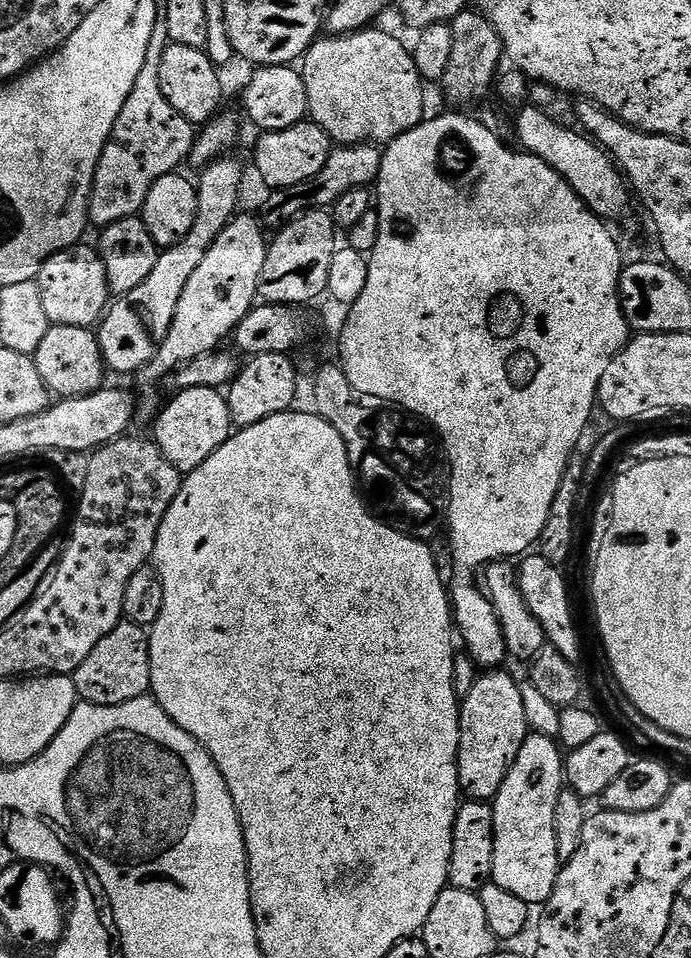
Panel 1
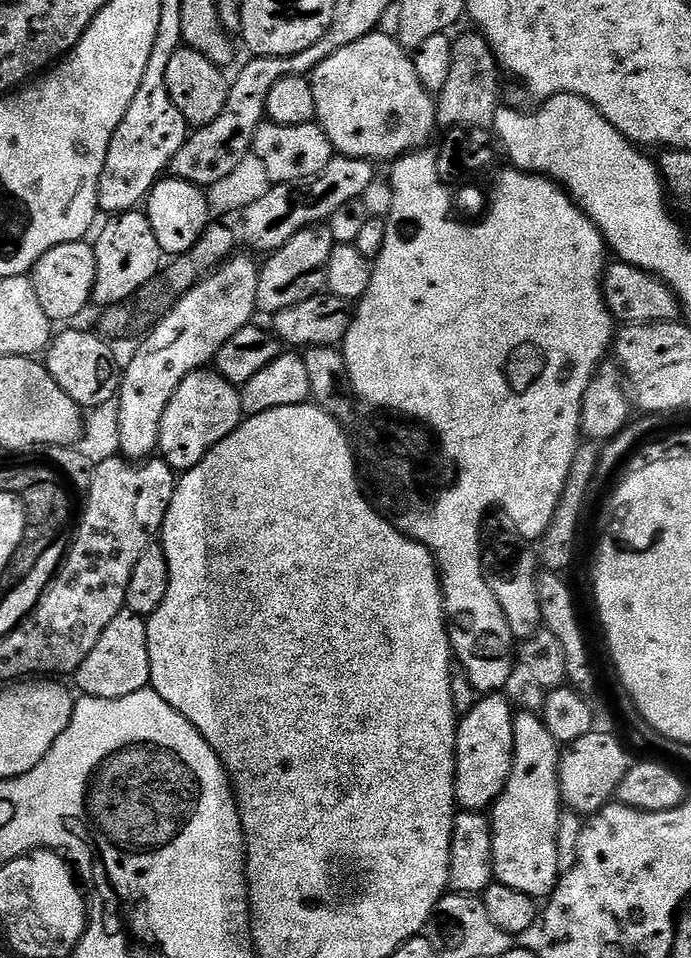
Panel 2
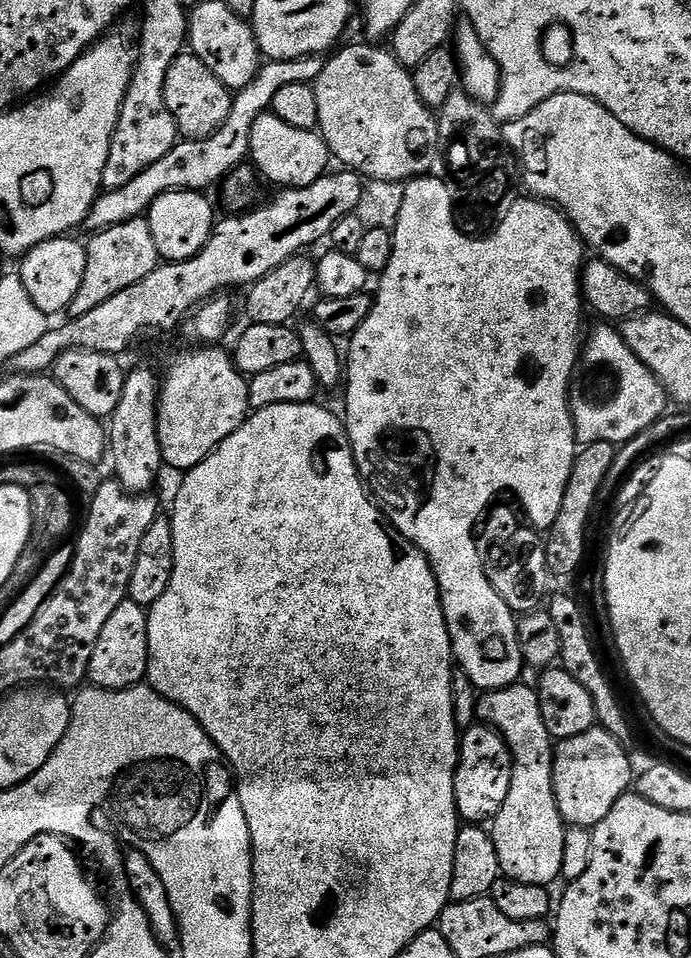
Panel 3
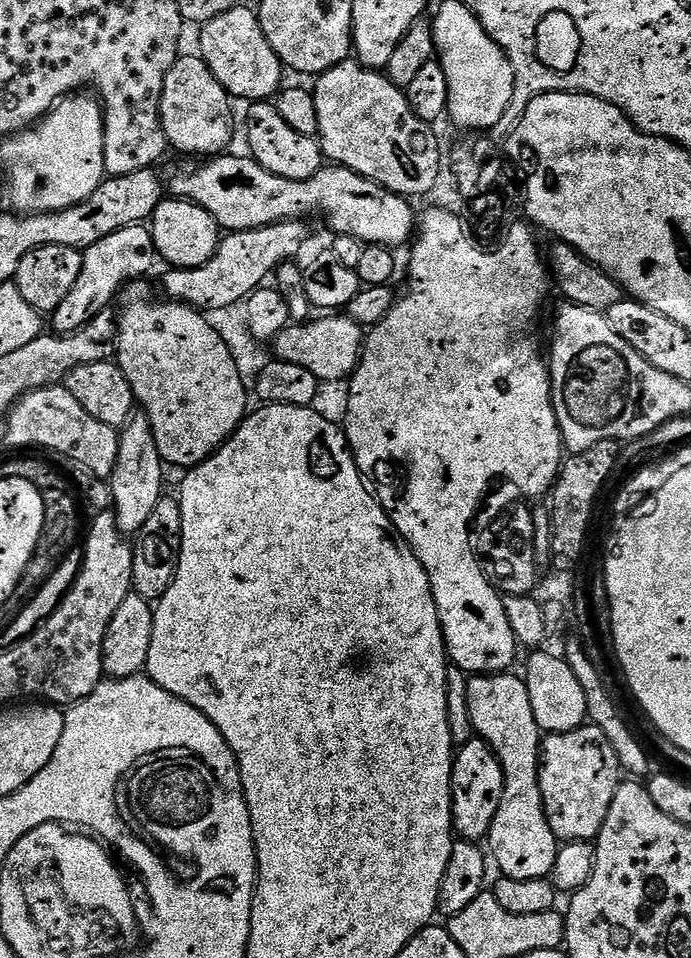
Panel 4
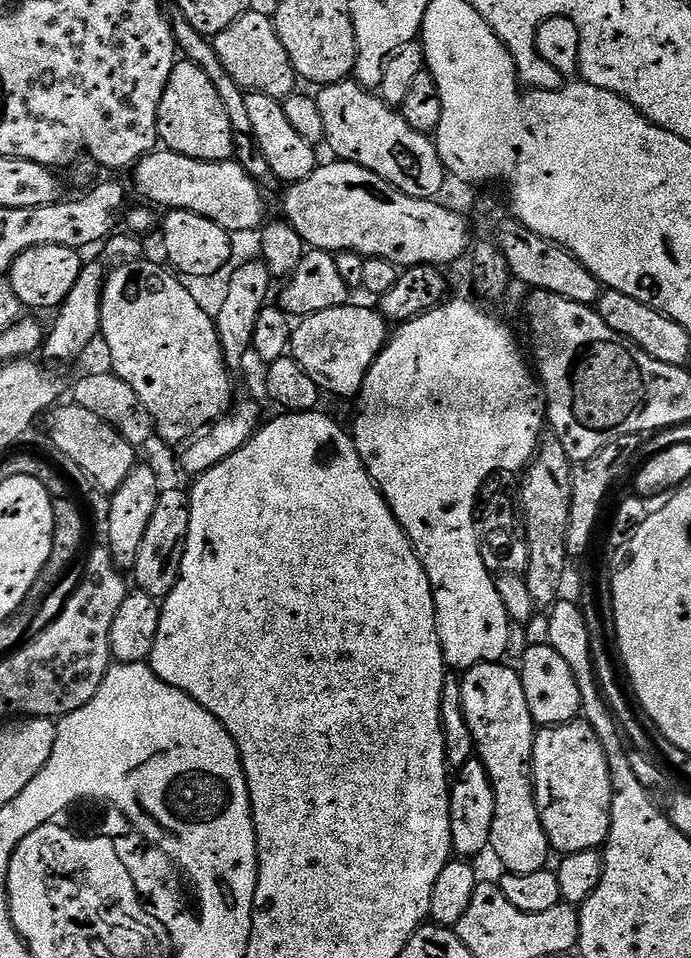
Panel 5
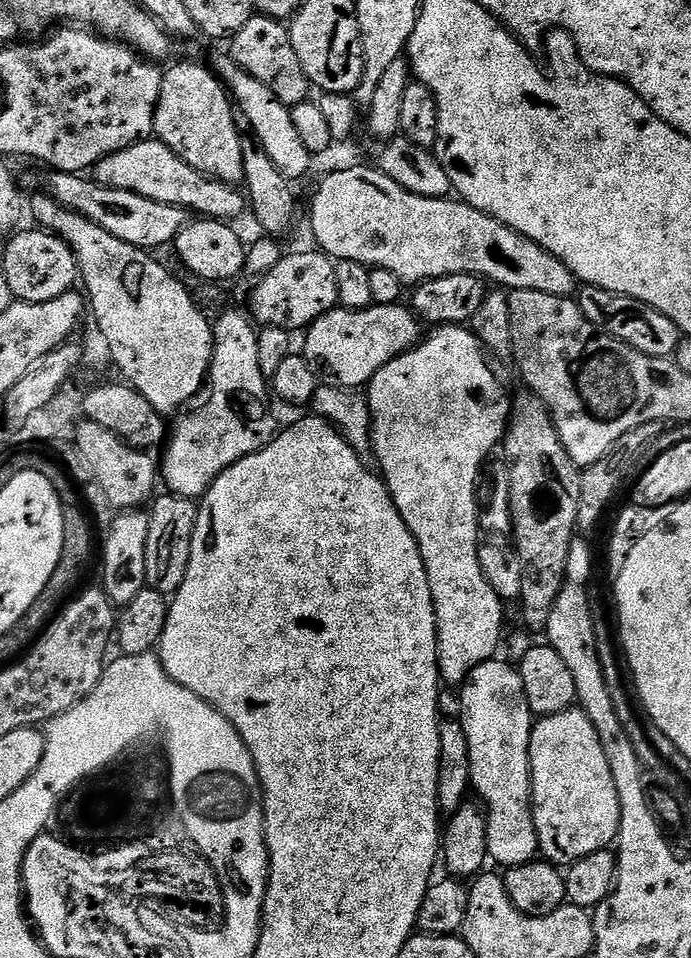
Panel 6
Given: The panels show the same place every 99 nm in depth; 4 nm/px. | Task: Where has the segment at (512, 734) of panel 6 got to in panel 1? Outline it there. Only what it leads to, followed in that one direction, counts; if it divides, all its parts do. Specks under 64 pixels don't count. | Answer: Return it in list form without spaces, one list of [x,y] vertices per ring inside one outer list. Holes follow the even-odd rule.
[[[533,731],[522,742],[502,790],[491,801],[494,810],[494,870],[491,883],[510,890],[530,906],[547,904],[562,861],[558,858],[558,838],[554,834],[554,810],[558,794],[566,788],[566,756],[551,736]]]

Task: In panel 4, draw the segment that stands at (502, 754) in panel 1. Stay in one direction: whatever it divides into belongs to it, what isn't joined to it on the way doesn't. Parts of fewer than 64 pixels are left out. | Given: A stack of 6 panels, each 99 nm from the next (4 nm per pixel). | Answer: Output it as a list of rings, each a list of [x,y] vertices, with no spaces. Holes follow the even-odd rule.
[[[473,738],[455,749],[452,758],[452,827],[459,839],[473,842],[487,841],[488,831],[494,822],[494,814],[498,814],[498,806],[502,802],[503,789],[504,771],[494,750],[485,740]]]

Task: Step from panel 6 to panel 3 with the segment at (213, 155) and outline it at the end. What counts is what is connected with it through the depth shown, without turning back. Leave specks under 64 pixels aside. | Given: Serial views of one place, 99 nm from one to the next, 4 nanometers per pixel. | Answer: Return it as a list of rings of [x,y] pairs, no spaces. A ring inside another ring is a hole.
[[[182,54],[174,58],[170,70],[166,70],[164,97],[166,110],[170,110],[174,118],[177,133],[185,140],[201,140],[214,134],[214,130],[226,122],[226,114],[230,114],[232,109],[233,93],[225,84],[218,82],[218,78],[214,78],[206,62],[194,55]]]

